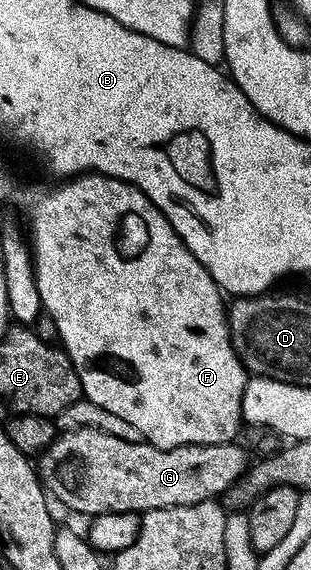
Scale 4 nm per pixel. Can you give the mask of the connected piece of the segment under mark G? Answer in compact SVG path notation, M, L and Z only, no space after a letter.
M76 429L56 436L40 454L39 476L42 486L54 502L62 501L77 513L146 513L152 509L183 507L220 498L245 474L251 458L236 440L221 445L184 445L174 449L156 449L142 439L115 439L98 429Z

